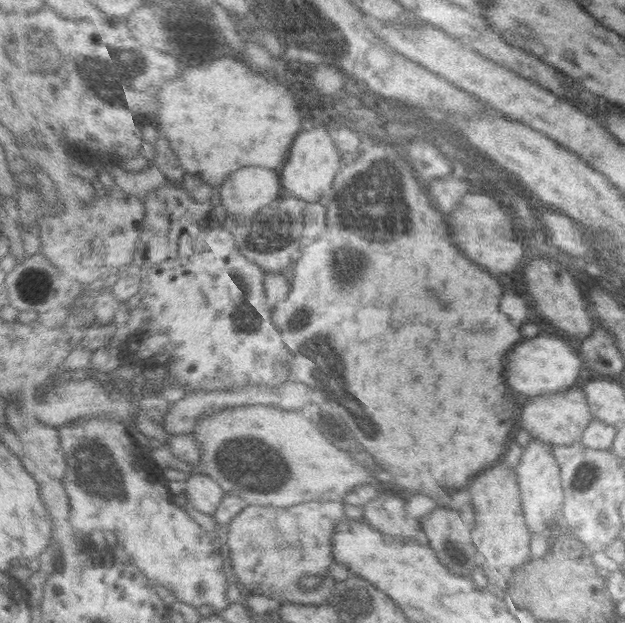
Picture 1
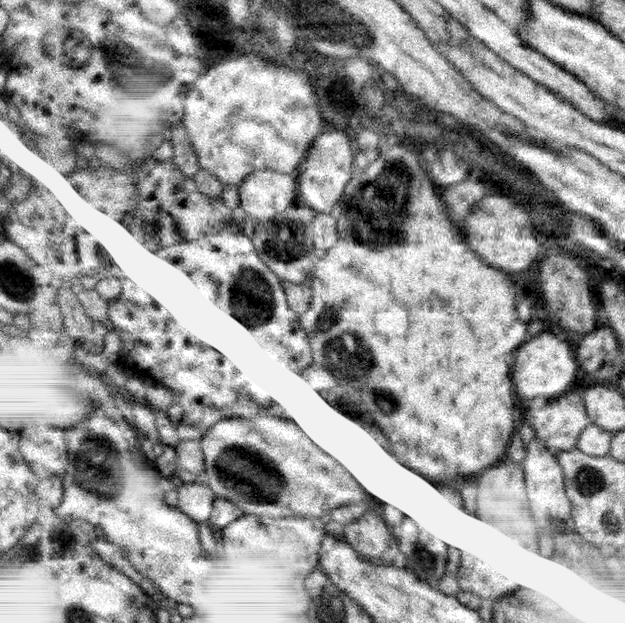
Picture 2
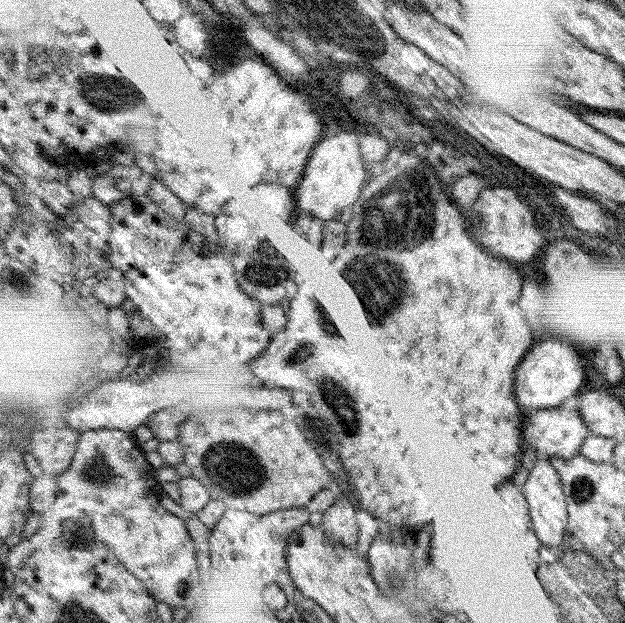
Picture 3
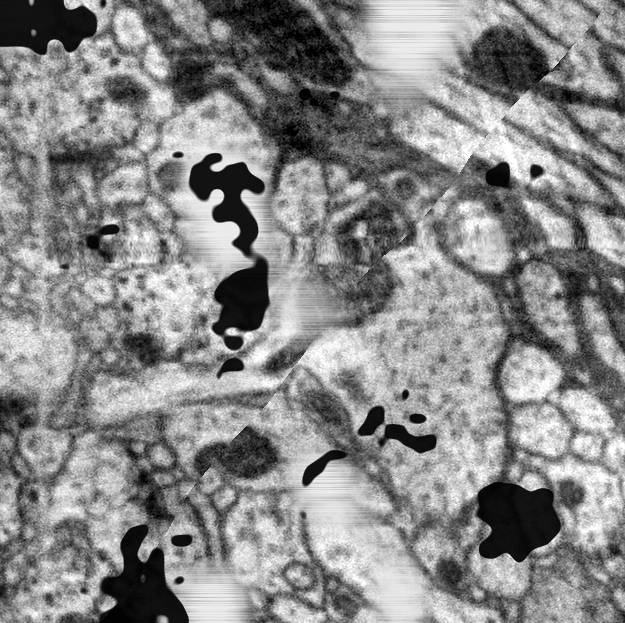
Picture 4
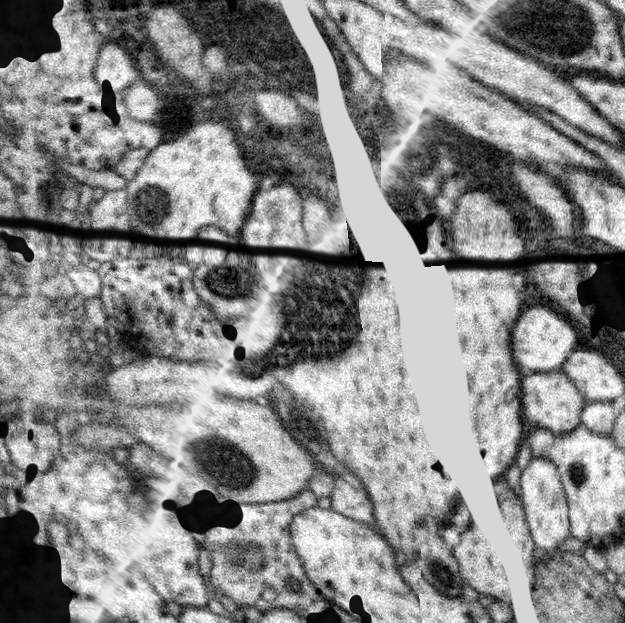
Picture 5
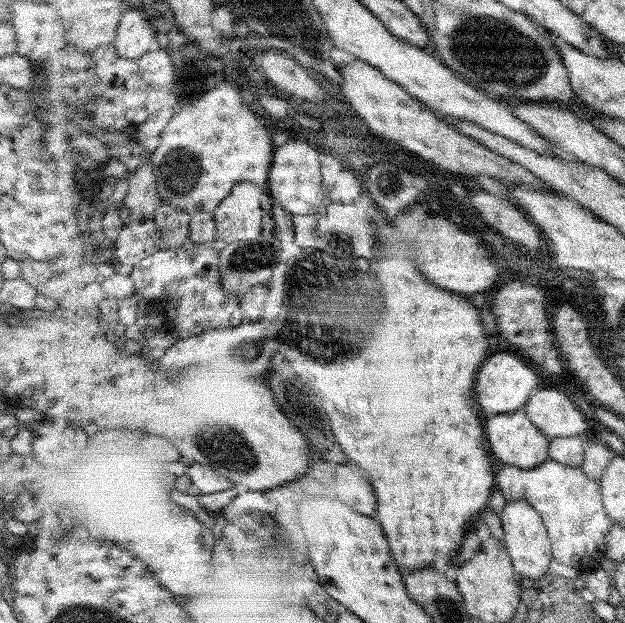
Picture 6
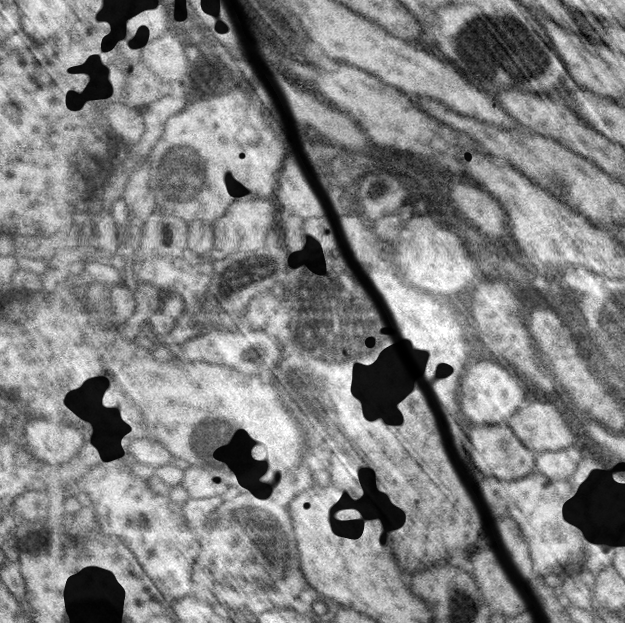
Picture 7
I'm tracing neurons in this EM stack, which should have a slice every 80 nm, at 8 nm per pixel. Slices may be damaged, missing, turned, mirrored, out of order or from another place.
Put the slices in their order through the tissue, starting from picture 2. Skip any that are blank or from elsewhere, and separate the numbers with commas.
2, 1, 3, 4, 5, 6, 7

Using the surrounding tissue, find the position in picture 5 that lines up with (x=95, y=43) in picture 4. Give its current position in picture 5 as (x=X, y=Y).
(x=81, y=82)

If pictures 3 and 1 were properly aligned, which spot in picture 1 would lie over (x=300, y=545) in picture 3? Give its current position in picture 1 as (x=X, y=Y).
(x=336, y=531)

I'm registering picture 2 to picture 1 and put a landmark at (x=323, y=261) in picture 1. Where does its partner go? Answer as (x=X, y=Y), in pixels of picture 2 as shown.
(x=333, y=272)

